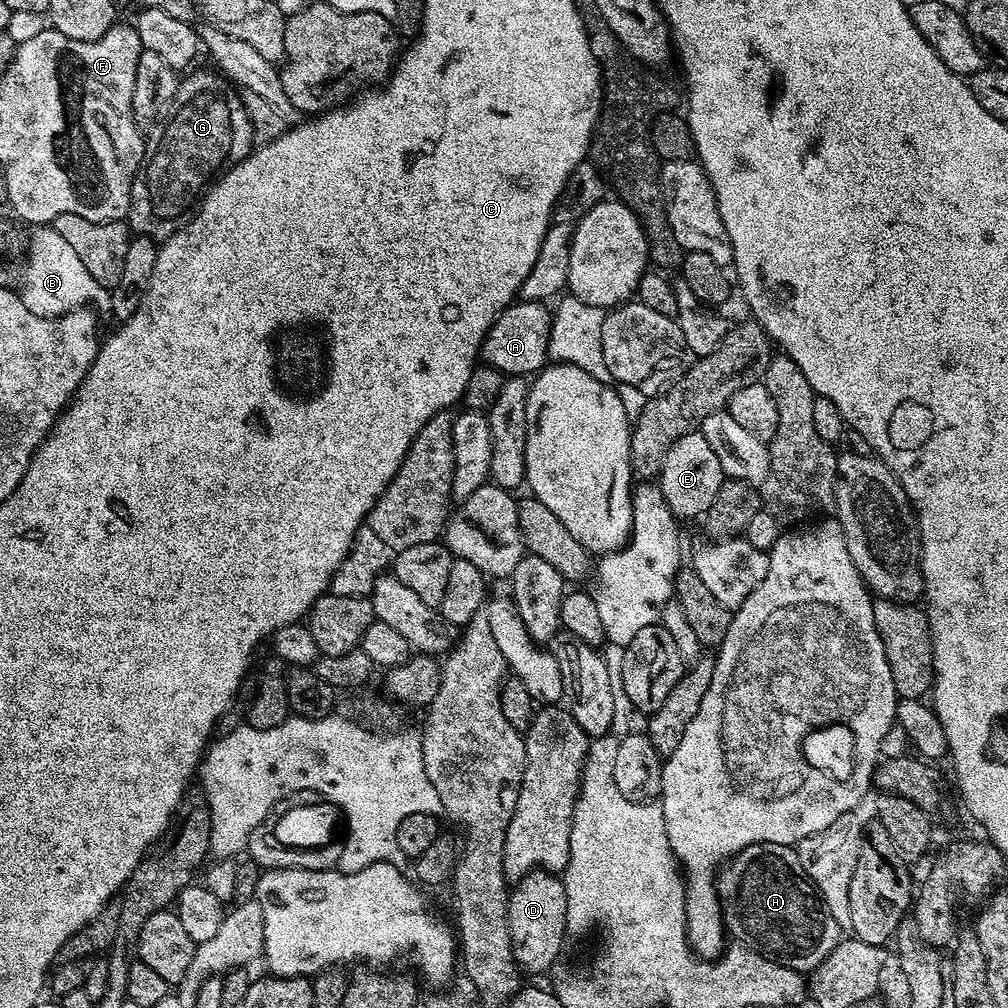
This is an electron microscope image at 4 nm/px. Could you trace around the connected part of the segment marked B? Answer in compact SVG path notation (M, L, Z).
M40 226L26 244L26 267L22 272L24 305L39 316L65 316L76 308L91 306L93 309L111 309L112 298L109 289L103 288L94 278L90 278L90 270L74 254L74 249L64 241L62 236L50 226Z

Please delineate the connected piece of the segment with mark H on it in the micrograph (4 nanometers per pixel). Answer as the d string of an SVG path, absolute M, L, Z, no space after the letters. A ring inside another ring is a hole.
M755 844L742 849L731 860L725 860L716 874L716 893L720 899L720 912L724 915L727 935L735 943L743 944L745 948L782 966L790 966L805 974L811 973L842 939L838 922L824 909L824 904L816 894L816 887L805 876L795 847L787 844Z

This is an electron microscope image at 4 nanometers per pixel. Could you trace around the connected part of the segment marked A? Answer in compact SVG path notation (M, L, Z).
M517 299L508 305L490 326L480 348L483 363L489 368L497 368L505 377L531 377L549 363L548 339L552 329L552 312L547 303L538 300Z

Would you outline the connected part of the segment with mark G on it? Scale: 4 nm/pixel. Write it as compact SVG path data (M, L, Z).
M189 71L181 79L176 91L176 103L163 123L155 129L151 137L153 140L147 141L143 165L132 182L132 205L126 223L135 235L149 236L157 242L169 240L179 228L184 227L198 201L212 187L217 177L246 159L254 148L252 123L248 109L242 103L241 93L221 75L211 76L208 72L196 71Z

